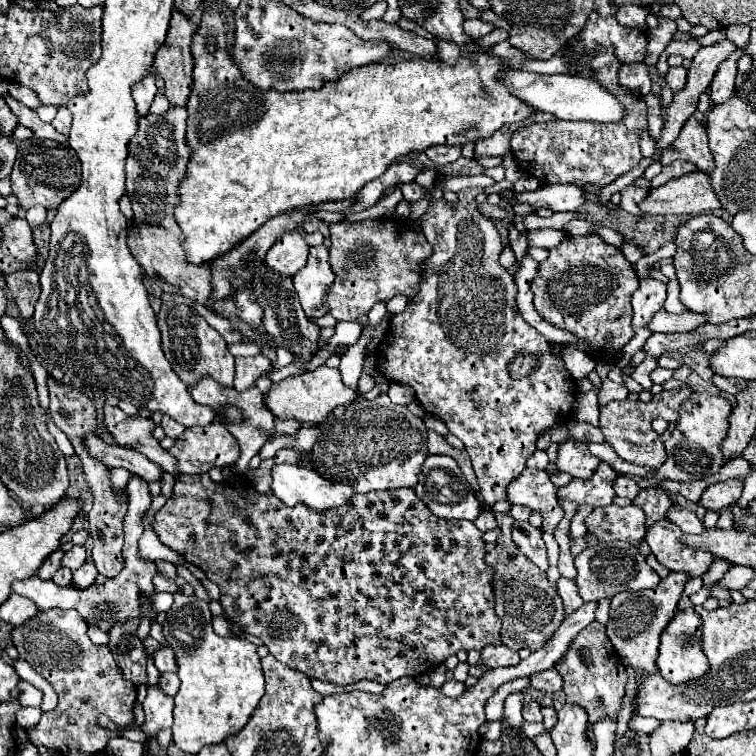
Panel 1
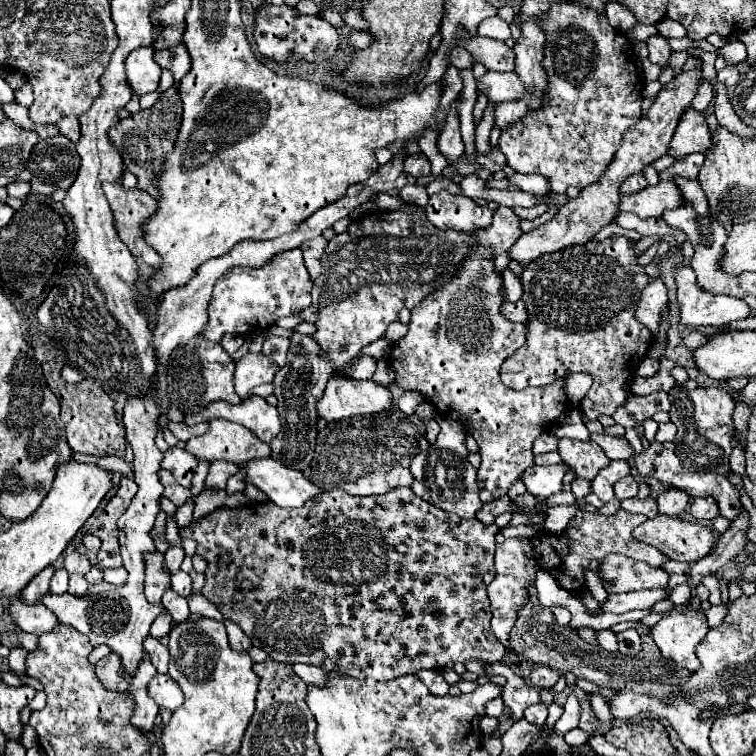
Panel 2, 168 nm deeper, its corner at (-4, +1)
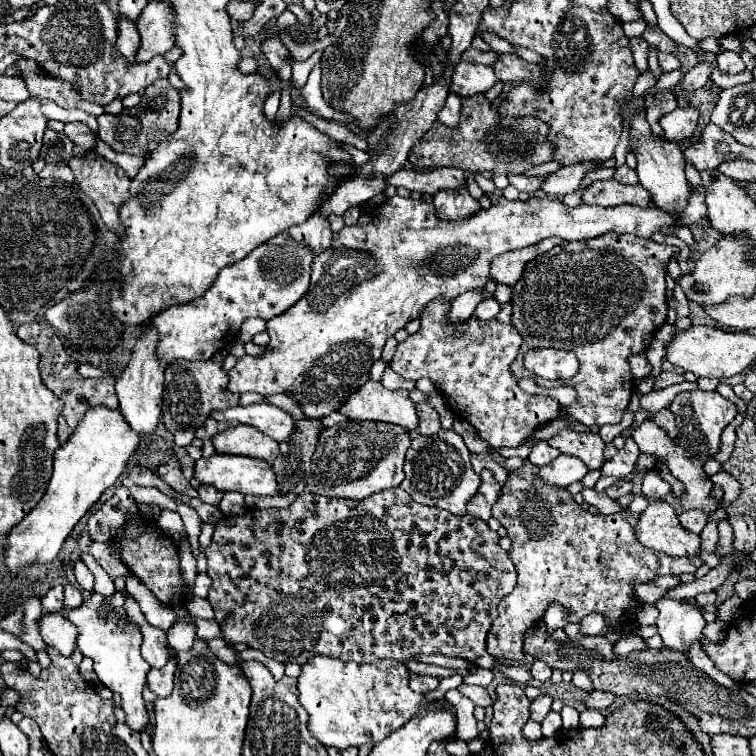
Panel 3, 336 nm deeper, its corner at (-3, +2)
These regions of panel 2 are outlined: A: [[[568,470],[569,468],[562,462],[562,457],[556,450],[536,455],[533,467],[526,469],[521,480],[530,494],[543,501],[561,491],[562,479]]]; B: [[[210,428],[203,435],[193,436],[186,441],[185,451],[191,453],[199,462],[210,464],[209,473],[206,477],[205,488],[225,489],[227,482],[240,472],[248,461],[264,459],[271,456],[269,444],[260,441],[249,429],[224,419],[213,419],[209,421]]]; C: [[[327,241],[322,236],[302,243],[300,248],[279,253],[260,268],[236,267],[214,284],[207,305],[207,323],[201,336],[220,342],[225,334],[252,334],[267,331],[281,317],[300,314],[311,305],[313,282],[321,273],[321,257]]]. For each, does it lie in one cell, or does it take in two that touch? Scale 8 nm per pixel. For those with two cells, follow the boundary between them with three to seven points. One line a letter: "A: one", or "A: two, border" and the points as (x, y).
A: two, border (563, 462), (551, 465), (534, 464)
B: two, border (210, 464), (220, 459), (231, 461), (241, 467)
C: two, border (300, 248), (305, 268), (312, 282)

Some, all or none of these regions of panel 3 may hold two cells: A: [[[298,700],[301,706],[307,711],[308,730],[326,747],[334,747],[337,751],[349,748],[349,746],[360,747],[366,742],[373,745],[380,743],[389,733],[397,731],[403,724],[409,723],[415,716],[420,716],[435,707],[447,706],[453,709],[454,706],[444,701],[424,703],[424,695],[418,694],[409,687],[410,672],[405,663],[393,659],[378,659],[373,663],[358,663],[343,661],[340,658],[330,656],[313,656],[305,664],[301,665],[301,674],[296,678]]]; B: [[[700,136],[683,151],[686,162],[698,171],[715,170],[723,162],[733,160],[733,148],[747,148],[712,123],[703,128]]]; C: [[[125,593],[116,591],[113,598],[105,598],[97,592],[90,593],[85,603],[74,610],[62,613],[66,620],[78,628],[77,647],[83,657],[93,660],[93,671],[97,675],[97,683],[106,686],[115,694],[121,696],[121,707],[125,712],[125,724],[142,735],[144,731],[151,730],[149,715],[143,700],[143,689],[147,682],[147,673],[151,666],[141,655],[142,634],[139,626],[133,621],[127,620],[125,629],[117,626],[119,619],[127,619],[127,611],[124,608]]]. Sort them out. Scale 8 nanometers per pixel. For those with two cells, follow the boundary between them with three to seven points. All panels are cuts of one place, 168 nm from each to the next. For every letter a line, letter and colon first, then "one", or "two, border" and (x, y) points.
A: one
B: one
C: one

